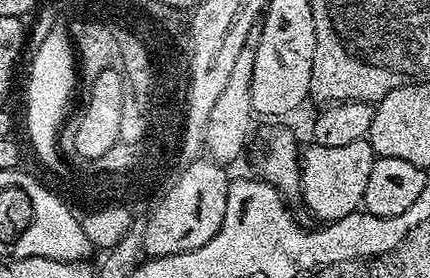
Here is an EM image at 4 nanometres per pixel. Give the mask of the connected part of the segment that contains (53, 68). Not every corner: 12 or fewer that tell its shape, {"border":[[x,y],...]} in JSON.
{"border":[[64,23],[32,49],[25,132],[49,168],[79,68]]}

